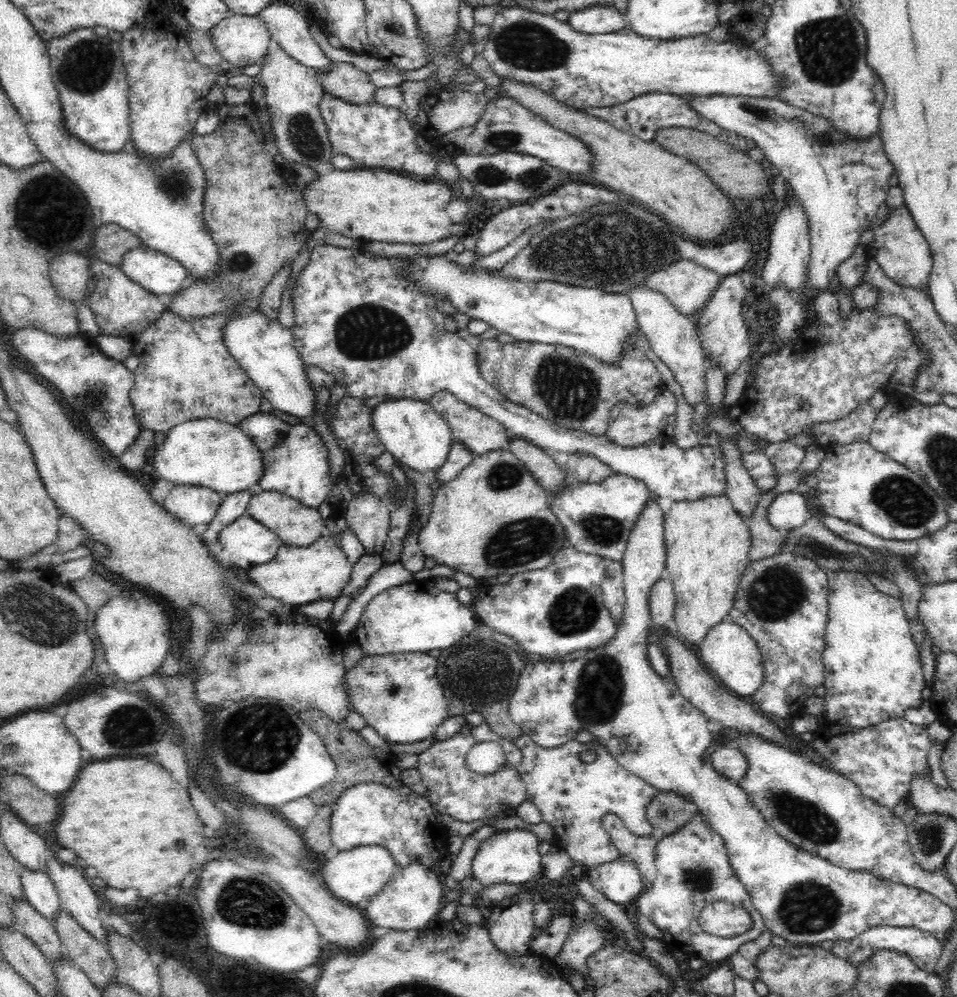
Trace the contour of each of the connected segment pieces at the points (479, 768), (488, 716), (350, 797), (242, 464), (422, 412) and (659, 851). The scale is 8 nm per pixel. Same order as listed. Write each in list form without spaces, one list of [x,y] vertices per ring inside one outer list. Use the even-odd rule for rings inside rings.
[[[498,743],[476,744],[466,758],[466,767],[478,774],[497,773],[507,768],[507,754]]]
[[[468,635],[448,650],[442,649],[436,674],[448,701],[448,717],[479,712],[490,730],[502,738],[512,741],[520,736],[522,729],[509,718],[509,701],[526,663],[520,653],[491,638],[481,640]]]
[[[356,784],[347,788],[335,800],[331,818],[331,844],[340,851],[350,850],[358,846],[383,846],[390,852],[398,867],[408,864],[423,864],[428,868],[437,868],[439,862],[447,855],[449,834],[446,828],[436,820],[436,812],[428,799],[418,795],[410,787],[402,784],[400,787],[388,788],[383,784]]]
[[[218,419],[189,420],[171,428],[162,444],[154,448],[150,462],[154,466],[152,476],[164,478],[172,486],[204,486],[226,495],[259,484],[264,468],[261,451],[252,438],[239,425]]]
[[[386,398],[375,402],[371,414],[372,428],[387,452],[397,461],[418,472],[435,472],[446,460],[453,444],[449,424],[428,401],[409,398]]]
[[[700,813],[677,832],[662,837],[654,849],[656,878],[652,885],[637,898],[640,916],[651,920],[660,930],[672,934],[678,946],[688,946],[688,952],[696,952],[704,961],[717,962],[729,958],[741,944],[756,940],[765,929],[761,914],[755,910],[748,891],[732,872],[724,839],[709,826]],[[714,901],[726,901],[744,907],[750,914],[752,926],[748,932],[735,936],[734,940],[722,940],[706,934],[698,922],[703,908]]]

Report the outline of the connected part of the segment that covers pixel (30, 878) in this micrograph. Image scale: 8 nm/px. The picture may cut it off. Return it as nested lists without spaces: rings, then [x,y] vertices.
[[[22,868],[20,880],[27,901],[36,909],[36,912],[53,923],[61,906],[58,891],[50,880],[49,874],[41,870]]]

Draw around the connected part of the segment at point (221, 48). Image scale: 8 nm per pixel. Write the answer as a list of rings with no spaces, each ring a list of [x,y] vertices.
[[[231,14],[210,33],[218,54],[232,66],[244,67],[260,62],[273,44],[266,23],[257,15]]]

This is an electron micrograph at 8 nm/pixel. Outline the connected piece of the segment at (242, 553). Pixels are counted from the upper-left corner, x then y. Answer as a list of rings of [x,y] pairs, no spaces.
[[[247,513],[223,528],[218,541],[235,566],[247,569],[270,562],[283,545],[274,532]]]

